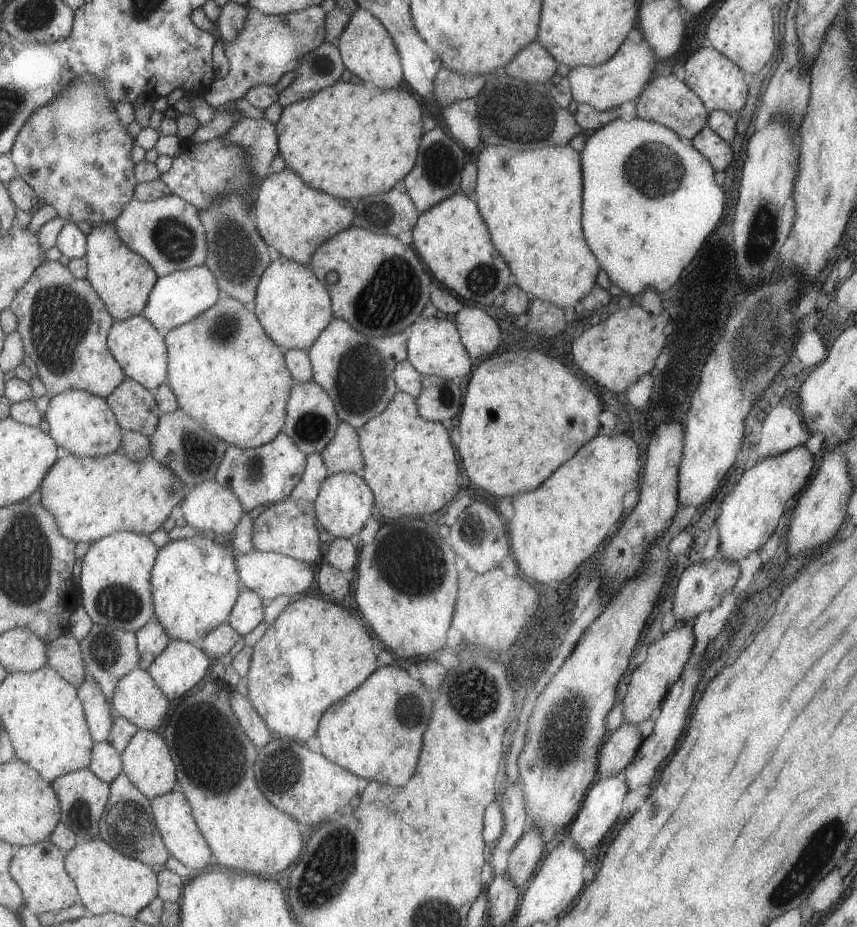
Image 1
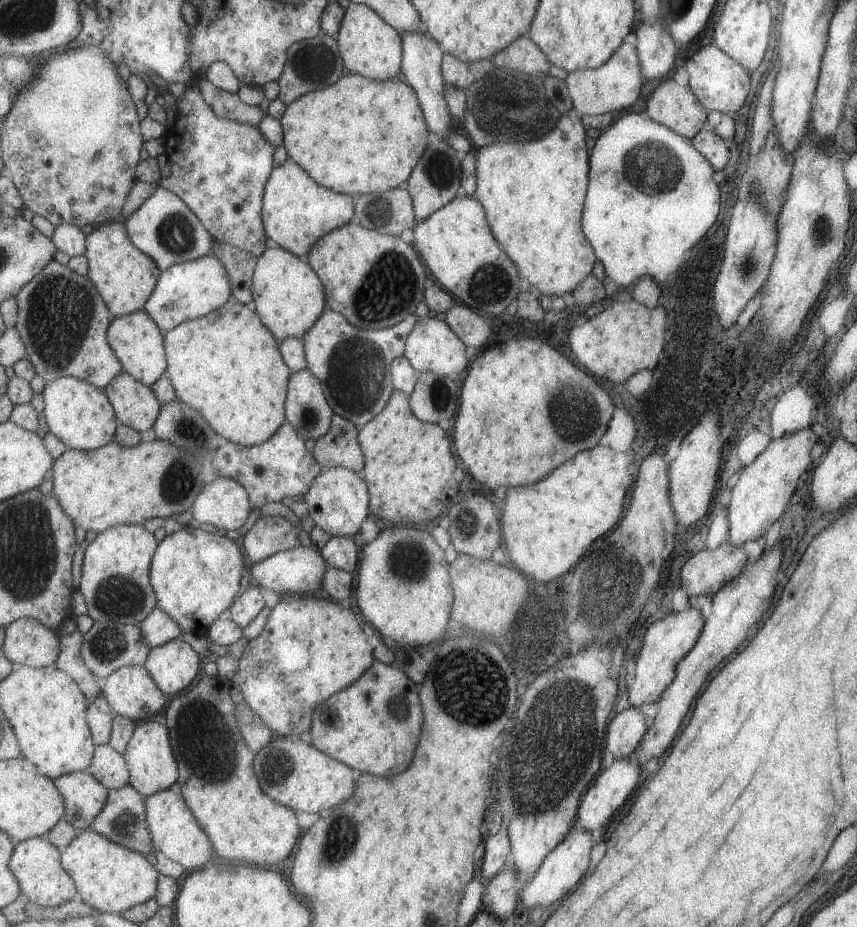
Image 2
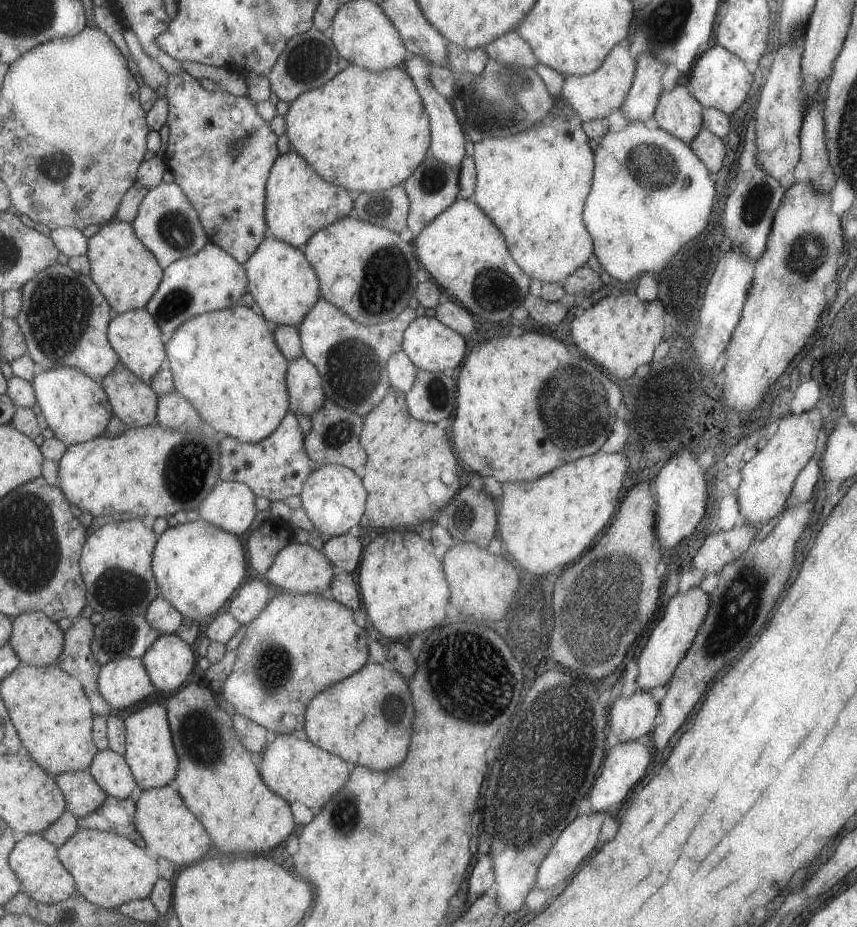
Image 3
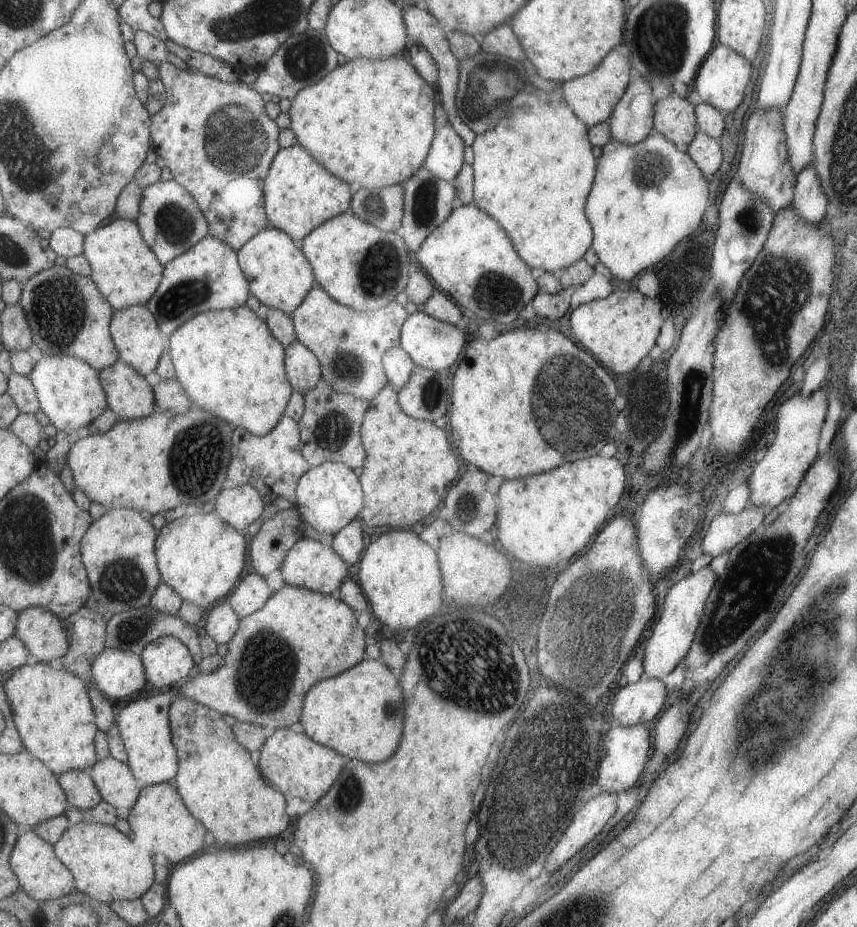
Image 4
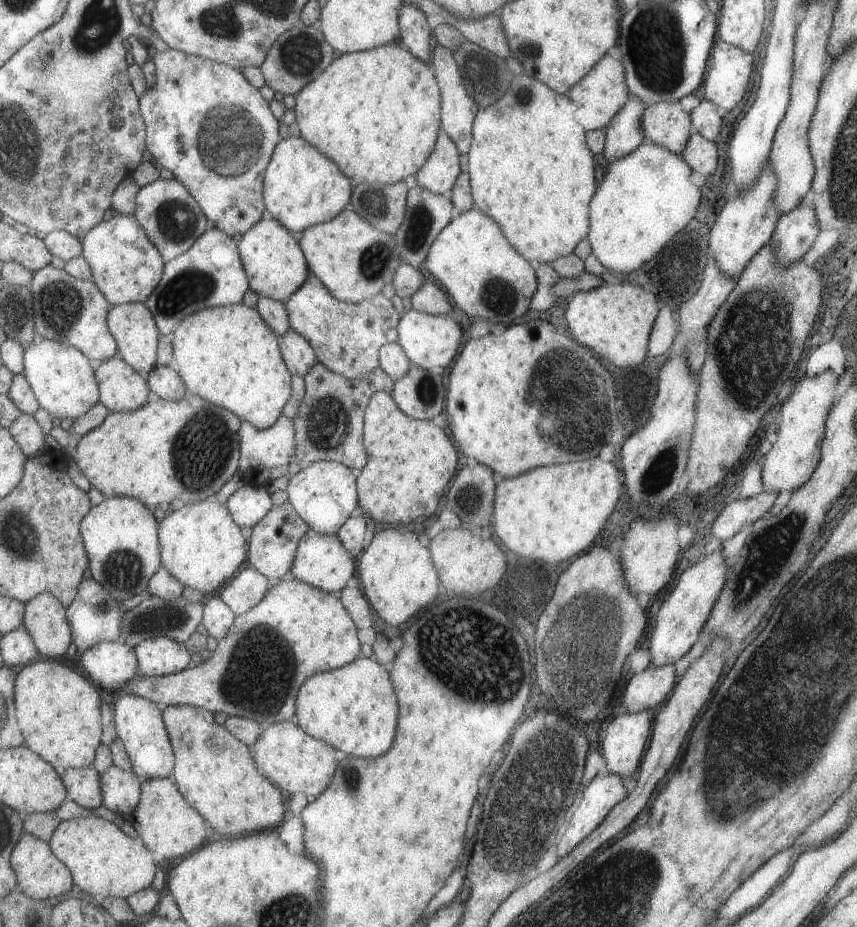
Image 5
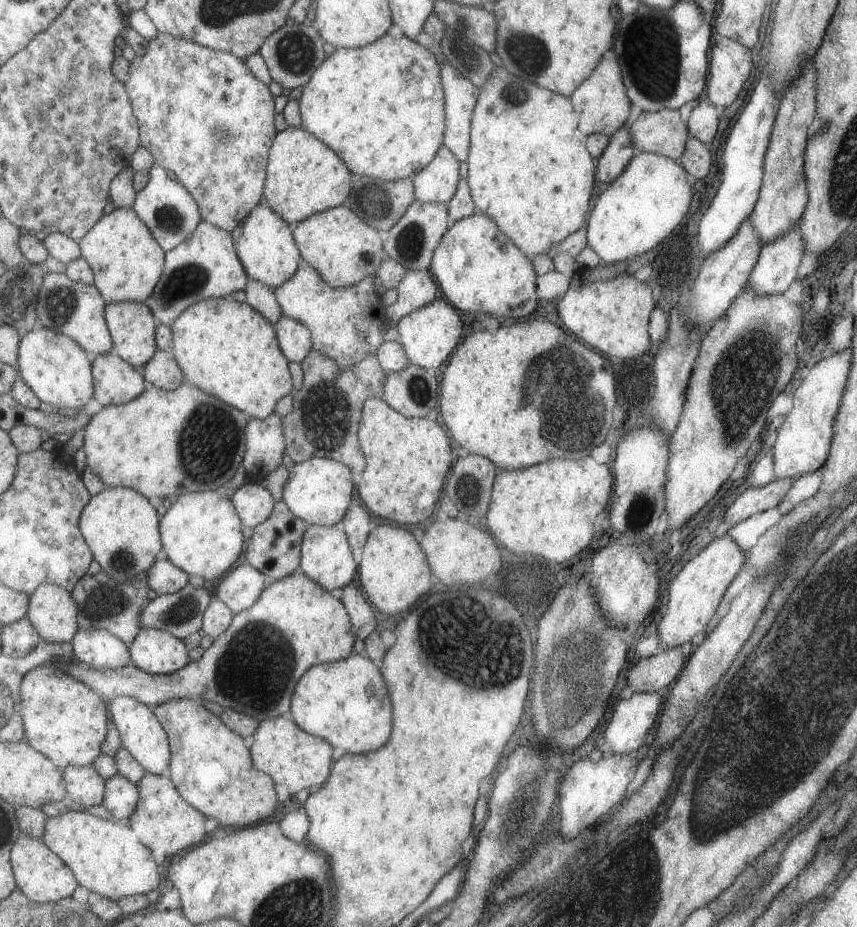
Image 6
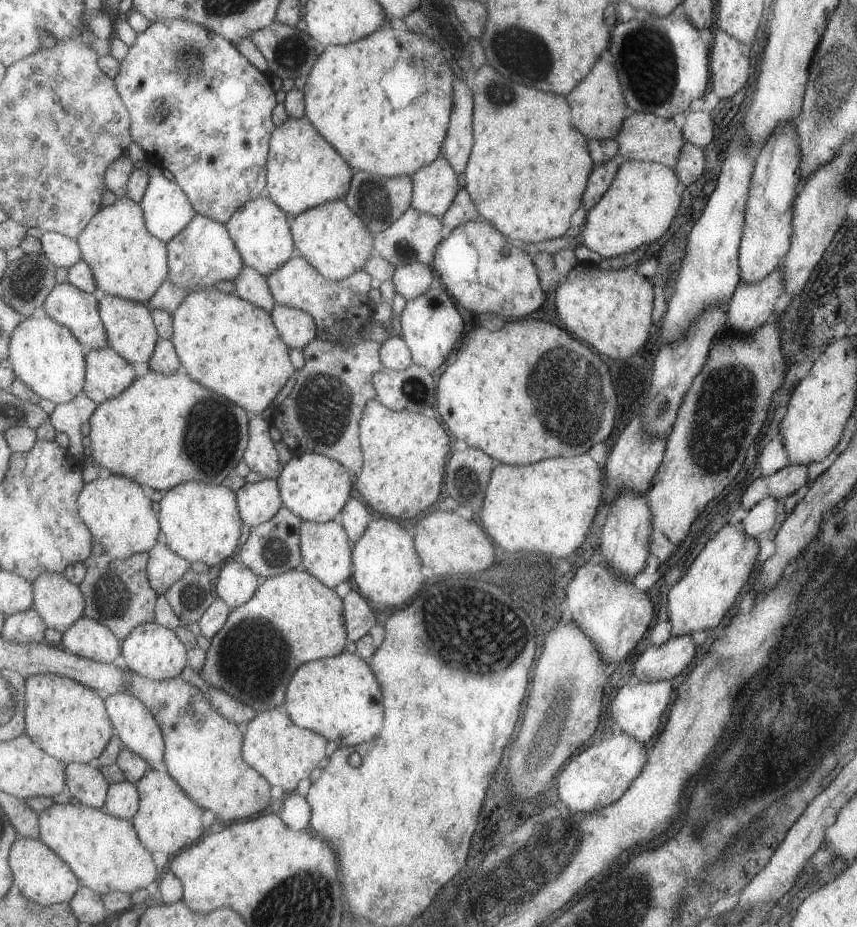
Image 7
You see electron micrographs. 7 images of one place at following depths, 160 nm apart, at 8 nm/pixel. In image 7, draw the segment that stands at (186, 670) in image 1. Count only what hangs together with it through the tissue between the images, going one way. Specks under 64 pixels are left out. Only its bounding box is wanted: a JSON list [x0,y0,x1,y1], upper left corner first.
[122,622,190,681]

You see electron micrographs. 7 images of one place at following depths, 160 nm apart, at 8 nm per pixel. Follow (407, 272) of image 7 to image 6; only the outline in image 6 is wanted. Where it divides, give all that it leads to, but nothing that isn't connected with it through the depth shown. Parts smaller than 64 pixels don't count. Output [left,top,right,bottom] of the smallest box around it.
[387,269,441,323]

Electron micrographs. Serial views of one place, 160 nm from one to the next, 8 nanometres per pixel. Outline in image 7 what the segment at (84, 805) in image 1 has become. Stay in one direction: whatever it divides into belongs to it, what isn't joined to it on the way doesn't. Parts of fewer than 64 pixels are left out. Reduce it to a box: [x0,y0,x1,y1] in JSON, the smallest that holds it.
[66,763,111,809]

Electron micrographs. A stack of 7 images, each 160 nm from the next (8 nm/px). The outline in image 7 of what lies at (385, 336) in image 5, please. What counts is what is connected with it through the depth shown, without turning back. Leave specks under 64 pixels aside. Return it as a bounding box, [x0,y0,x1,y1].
[268,253,375,347]

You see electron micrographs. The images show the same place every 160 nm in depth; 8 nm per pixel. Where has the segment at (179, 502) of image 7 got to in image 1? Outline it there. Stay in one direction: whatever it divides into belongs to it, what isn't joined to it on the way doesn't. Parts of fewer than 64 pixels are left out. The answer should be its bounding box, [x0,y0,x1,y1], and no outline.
[152,534,243,644]

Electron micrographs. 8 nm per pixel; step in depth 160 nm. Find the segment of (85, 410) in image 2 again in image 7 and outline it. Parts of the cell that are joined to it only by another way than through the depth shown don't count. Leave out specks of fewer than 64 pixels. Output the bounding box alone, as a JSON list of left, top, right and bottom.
[8,315,88,405]

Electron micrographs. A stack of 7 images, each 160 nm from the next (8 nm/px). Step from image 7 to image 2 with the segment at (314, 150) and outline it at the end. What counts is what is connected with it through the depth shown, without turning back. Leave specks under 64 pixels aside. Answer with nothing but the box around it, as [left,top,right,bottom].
[263,158,357,259]

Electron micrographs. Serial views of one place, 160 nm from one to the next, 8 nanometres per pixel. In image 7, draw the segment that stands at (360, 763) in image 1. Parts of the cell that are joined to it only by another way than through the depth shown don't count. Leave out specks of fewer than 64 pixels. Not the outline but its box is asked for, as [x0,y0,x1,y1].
[288,652,385,747]

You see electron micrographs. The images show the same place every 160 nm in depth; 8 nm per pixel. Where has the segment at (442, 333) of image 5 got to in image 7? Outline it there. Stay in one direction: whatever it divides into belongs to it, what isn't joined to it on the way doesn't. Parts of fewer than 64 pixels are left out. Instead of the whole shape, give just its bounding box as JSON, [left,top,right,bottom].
[401,285,465,371]

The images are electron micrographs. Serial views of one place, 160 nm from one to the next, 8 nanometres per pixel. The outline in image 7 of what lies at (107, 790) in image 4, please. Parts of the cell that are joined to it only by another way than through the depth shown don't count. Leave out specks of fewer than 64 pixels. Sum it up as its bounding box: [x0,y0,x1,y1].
[106,779,140,820]

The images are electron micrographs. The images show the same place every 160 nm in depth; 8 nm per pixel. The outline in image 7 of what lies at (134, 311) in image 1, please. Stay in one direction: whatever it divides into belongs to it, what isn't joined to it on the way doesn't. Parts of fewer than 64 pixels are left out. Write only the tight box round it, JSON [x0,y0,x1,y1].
[77,196,168,304]

